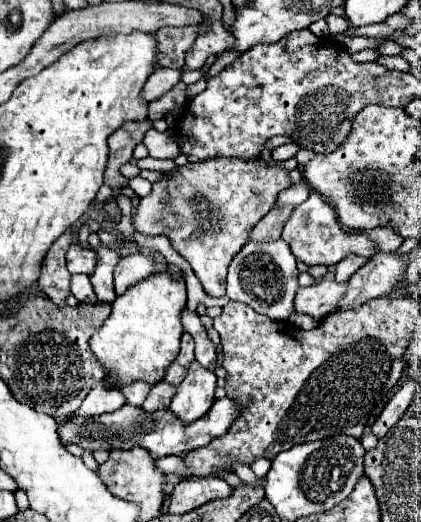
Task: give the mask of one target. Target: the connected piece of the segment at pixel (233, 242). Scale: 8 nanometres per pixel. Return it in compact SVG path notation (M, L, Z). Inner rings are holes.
M216 157L198 164L184 164L176 166L174 170L166 172L162 180L152 184L152 192L140 198L136 214L134 214L134 230L144 236L158 236L164 234L172 248L190 262L194 274L202 282L206 294L210 296L224 296L226 294L226 272L232 258L242 250L246 244L252 228L260 222L260 218L276 204L276 198L282 190L290 186L288 170L282 164L266 164L262 158L258 160L242 160L242 158Z

